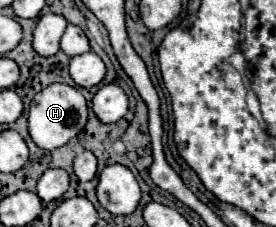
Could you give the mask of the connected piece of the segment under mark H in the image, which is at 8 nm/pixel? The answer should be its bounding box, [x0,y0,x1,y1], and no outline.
[28,84,88,150]

